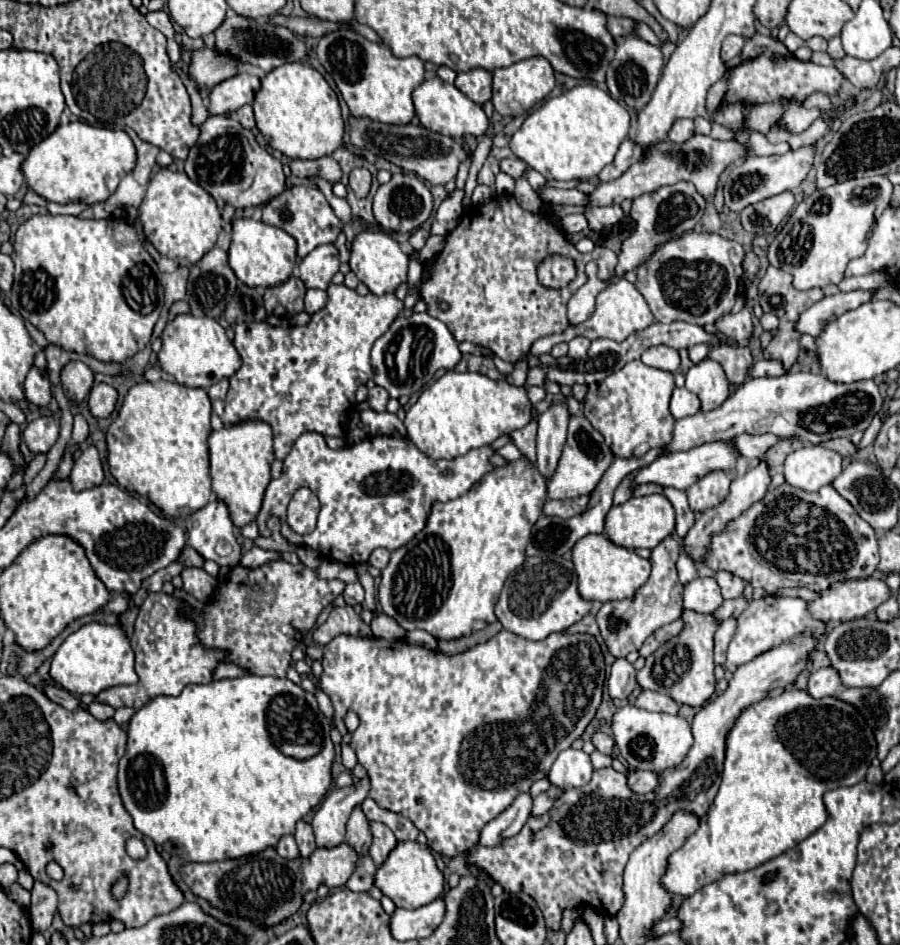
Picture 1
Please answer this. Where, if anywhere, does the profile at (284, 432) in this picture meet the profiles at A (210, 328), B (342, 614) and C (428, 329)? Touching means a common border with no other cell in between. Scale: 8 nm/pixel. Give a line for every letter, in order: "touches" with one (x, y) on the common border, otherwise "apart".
A: touches (239, 357)
B: apart
C: touches (376, 341)

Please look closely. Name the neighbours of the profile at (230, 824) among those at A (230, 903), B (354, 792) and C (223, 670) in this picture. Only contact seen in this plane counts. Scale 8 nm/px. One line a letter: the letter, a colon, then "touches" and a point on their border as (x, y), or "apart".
A: touches (231, 858)
B: touches (323, 798)
C: touches (230, 677)

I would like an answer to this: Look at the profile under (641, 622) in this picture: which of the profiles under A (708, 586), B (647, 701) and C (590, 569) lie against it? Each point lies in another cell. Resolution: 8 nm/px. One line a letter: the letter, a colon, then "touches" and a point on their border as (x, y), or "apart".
A: touches (682, 597)
B: apart
C: touches (635, 592)

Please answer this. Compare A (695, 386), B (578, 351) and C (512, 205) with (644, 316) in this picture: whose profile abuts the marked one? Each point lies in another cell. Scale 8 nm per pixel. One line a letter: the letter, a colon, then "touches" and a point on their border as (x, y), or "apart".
A: apart
B: touches (579, 335)
C: touches (547, 335)

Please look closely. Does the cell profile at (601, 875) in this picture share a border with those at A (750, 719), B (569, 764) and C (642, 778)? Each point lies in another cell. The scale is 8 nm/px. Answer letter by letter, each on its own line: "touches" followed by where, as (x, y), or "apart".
A: touches (724, 750)
B: touches (581, 785)
C: touches (642, 793)

